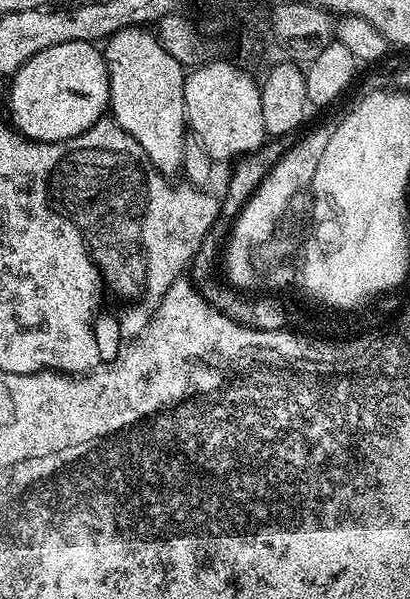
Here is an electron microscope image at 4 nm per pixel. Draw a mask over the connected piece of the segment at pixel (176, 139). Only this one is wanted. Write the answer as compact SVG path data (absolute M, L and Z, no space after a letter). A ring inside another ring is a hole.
M127 27L114 33L103 44L104 64L108 66L111 118L146 153L165 177L179 176L184 165L184 76L186 67L163 48L151 30Z

